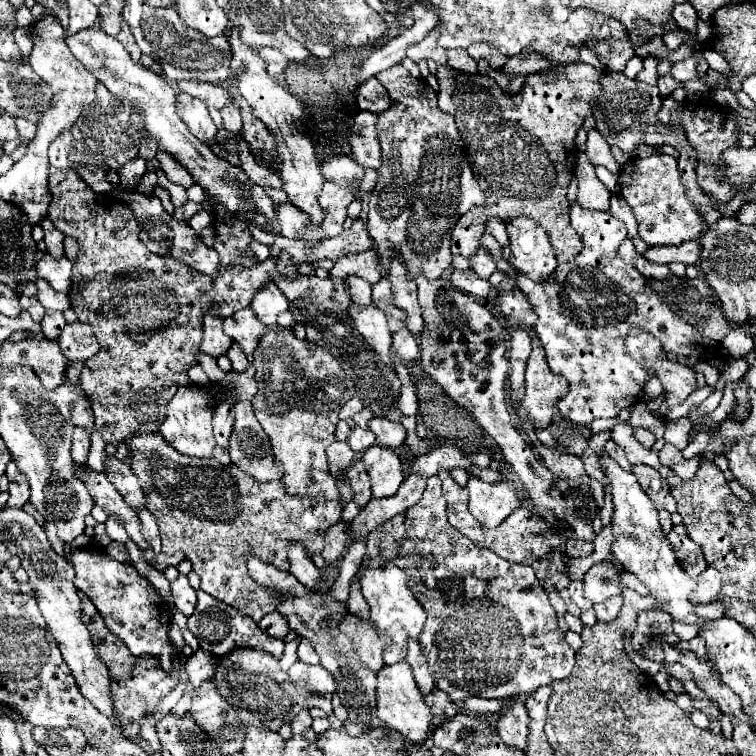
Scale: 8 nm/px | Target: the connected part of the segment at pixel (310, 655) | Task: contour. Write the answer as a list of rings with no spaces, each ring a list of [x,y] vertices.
[[[302,639],[302,641],[300,641],[298,659],[304,661],[304,663],[310,663],[310,665],[318,665],[318,663],[320,663],[320,657],[316,655],[316,651],[314,651],[312,643],[308,643],[308,639]]]

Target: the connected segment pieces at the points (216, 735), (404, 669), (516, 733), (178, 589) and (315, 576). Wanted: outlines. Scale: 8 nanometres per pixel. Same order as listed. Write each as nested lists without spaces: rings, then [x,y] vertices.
[[[212,681],[194,689],[192,705],[186,715],[196,721],[212,741],[216,741],[222,755],[242,751],[244,727],[240,725],[238,713],[224,703]]]
[[[402,661],[396,665],[384,667],[378,675],[376,683],[376,699],[378,699],[378,717],[390,727],[400,731],[408,741],[414,745],[424,745],[430,737],[430,707],[424,703],[424,695],[418,691],[414,677],[412,677],[412,667]]]
[[[508,701],[506,711],[500,715],[498,723],[498,735],[500,739],[510,745],[510,747],[518,747],[518,749],[526,749],[526,739],[528,739],[528,713],[524,703],[520,701]]]
[[[178,575],[176,581],[172,581],[172,595],[174,595],[174,605],[190,617],[196,609],[196,591],[190,587],[186,575]]]
[[[290,545],[288,549],[290,573],[308,589],[316,589],[322,579],[322,569],[312,563],[312,557],[306,553],[302,545]]]

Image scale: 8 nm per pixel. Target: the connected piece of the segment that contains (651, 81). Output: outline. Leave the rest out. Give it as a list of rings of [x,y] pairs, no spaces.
[[[646,57],[644,59],[644,69],[638,73],[636,79],[642,81],[642,83],[648,83],[648,85],[656,85],[656,81],[658,81],[656,65],[658,65],[658,61],[654,57]]]

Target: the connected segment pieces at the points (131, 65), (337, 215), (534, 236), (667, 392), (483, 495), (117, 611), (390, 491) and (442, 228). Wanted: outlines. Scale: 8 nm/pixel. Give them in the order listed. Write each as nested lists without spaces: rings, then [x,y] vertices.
[[[96,27],[80,31],[74,37],[66,37],[66,43],[68,43],[70,51],[74,53],[74,57],[100,83],[104,83],[112,95],[124,97],[134,109],[138,109],[144,115],[148,133],[156,139],[158,147],[162,151],[170,153],[194,177],[194,183],[198,183],[202,189],[212,189],[212,197],[218,197],[236,219],[244,221],[248,225],[250,235],[256,241],[260,241],[264,245],[274,243],[274,239],[280,235],[280,227],[276,223],[274,201],[264,193],[264,189],[260,185],[252,183],[240,167],[214,155],[206,143],[198,141],[188,131],[188,127],[176,113],[176,93],[172,91],[172,87],[168,85],[168,81],[164,77],[142,67],[140,63],[134,63],[130,53],[124,49],[124,45],[116,37],[110,37]]]
[[[326,181],[322,195],[320,195],[320,207],[324,207],[326,217],[320,227],[308,225],[306,239],[326,239],[334,237],[342,231],[342,223],[348,217],[348,205],[354,201],[354,189],[350,185],[338,185],[334,181]]]
[[[516,217],[506,223],[506,229],[512,239],[510,263],[524,275],[532,277],[532,281],[542,283],[548,279],[556,271],[558,261],[546,231],[530,217]]]
[[[632,327],[626,339],[626,351],[636,359],[650,375],[658,377],[664,387],[664,399],[668,405],[682,403],[692,391],[698,389],[696,373],[690,367],[666,359],[660,341],[640,327]]]
[[[470,477],[468,493],[470,513],[484,527],[498,527],[514,509],[520,507],[518,497],[508,483],[490,485],[478,477]]]
[[[96,547],[74,549],[70,553],[70,561],[76,571],[74,577],[76,589],[90,597],[90,601],[102,615],[106,627],[126,643],[132,655],[142,655],[144,651],[156,655],[160,659],[162,669],[170,675],[174,671],[172,647],[168,643],[170,611],[166,601],[152,587],[152,583],[142,575],[138,575],[134,565],[118,563],[110,557],[96,557]]]
[[[372,445],[364,451],[362,463],[368,465],[368,477],[372,481],[372,497],[382,499],[390,497],[398,491],[400,483],[404,481],[400,459],[392,449],[386,449],[382,445]]]
[[[402,63],[378,73],[376,79],[388,89],[392,105],[376,121],[382,165],[368,203],[368,233],[378,245],[384,267],[396,249],[412,277],[426,273],[428,279],[438,279],[452,263],[452,227],[466,211],[484,205],[484,193],[464,157],[452,115],[440,111],[436,91],[426,79],[412,77]]]

